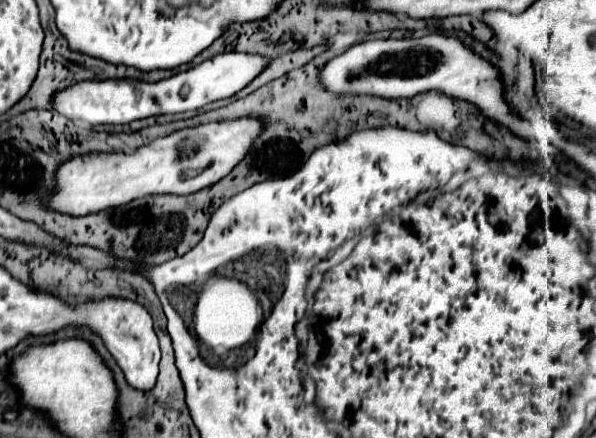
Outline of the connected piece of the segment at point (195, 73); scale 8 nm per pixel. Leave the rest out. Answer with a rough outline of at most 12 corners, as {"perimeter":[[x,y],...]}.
{"perimeter":[[223,53],[157,83],[81,81],[57,113],[123,125],[233,97],[269,63]]}

